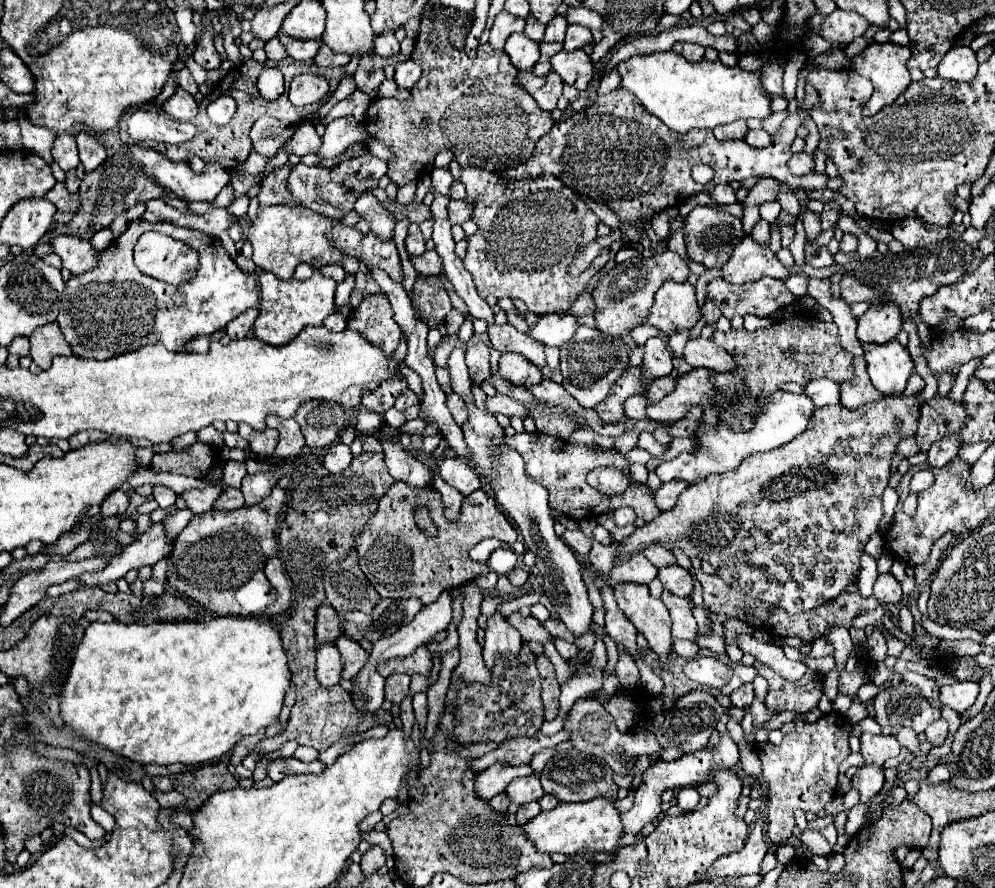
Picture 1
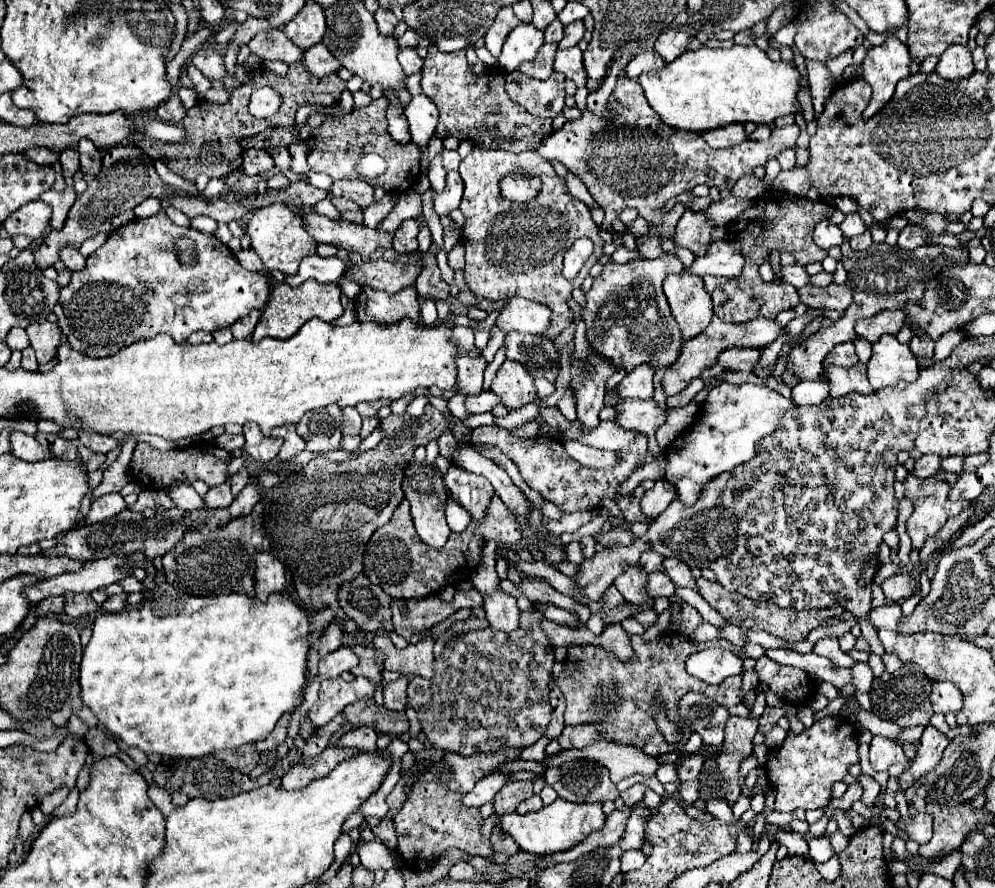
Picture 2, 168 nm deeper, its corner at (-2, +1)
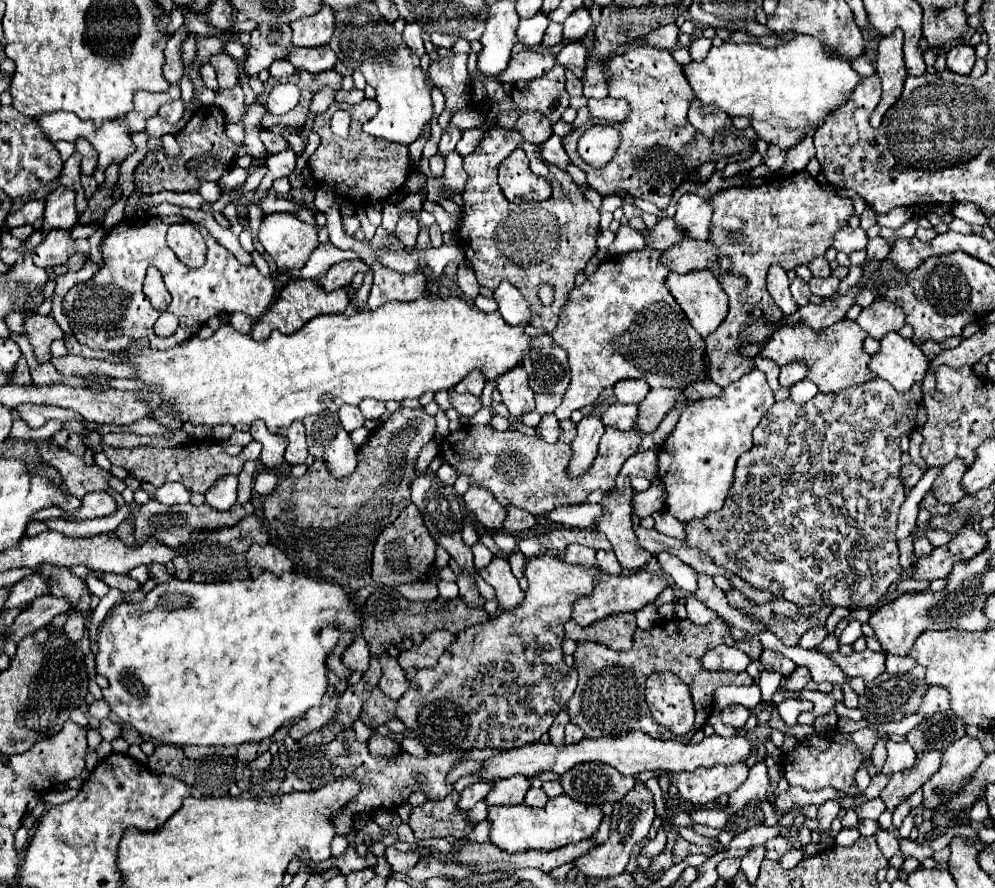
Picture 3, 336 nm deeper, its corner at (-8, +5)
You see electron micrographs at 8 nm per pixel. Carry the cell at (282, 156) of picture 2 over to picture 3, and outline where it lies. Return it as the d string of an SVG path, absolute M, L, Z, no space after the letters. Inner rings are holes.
M262 130L262 132L260 132L260 138L262 138L268 154L278 154L278 152L282 152L282 150L288 146L288 142L286 142L280 134L272 134L272 132Z

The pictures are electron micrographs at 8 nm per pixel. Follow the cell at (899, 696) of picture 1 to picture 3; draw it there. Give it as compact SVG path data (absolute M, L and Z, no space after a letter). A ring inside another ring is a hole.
M916 666L912 672L902 674L902 676L892 676L888 672L880 674L876 680L866 684L866 694L860 696L858 710L864 714L864 718L870 724L880 724L880 722L890 722L890 720L902 720L908 714L914 714L920 708L924 690L928 690L928 684L924 680L924 670L922 666Z

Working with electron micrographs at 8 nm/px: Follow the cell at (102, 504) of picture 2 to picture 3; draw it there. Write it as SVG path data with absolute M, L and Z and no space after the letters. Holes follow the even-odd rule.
M92 492L82 498L82 506L76 512L64 512L64 518L70 520L86 520L86 518L102 518L116 512L116 502L108 492Z

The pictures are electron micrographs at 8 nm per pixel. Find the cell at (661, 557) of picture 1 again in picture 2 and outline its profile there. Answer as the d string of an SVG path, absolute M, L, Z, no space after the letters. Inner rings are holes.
M664 558L664 568L666 568L666 572L670 574L670 578L672 578L672 582L676 586L694 588L694 582L696 580L692 578L690 568L682 560L678 560L678 558Z

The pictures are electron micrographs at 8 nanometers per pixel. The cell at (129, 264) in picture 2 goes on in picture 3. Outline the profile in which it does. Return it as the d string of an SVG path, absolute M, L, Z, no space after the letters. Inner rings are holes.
M154 218L152 222L138 224L122 222L106 234L100 246L104 266L88 282L72 286L62 300L62 308L70 322L72 334L80 344L96 350L122 352L138 338L146 340L148 344L152 342L152 326L160 312L150 306L150 300L142 292L142 282L148 266L154 266L164 274L164 284L172 294L168 312L180 318L176 334L170 336L172 346L196 336L210 316L244 312L250 318L260 318L266 312L276 294L272 278L262 276L256 266L240 264L234 254L220 246L214 236L200 226L198 230L206 242L206 262L200 268L190 270L168 248L166 230L168 224L162 222L162 218Z

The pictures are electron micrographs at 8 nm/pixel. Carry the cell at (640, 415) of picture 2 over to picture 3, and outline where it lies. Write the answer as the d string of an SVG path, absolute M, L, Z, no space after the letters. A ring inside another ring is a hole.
M616 402L602 414L602 424L612 426L616 430L632 430L636 412L638 412L638 406L632 406L632 404L624 406L624 404Z

